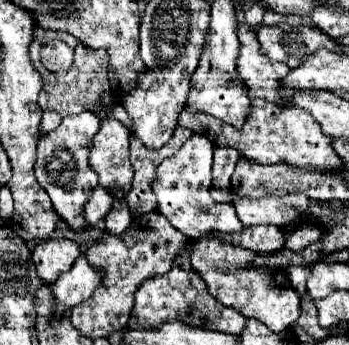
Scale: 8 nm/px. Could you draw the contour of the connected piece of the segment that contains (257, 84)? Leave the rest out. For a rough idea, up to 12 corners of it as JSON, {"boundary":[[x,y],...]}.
{"boundary":[[237,25],[237,71],[251,99],[277,103],[289,73],[259,53],[257,33]]}

